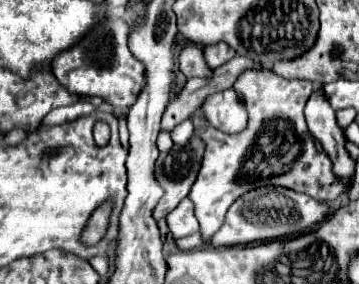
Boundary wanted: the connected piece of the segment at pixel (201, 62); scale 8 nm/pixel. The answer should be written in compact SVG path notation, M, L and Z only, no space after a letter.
M189 45L181 51L179 55L179 69L181 73L189 79L189 77L205 77L209 79L209 75L213 75L211 67L207 67L203 51L197 45Z

